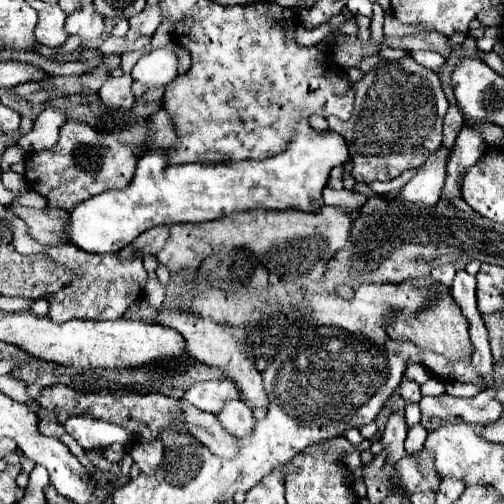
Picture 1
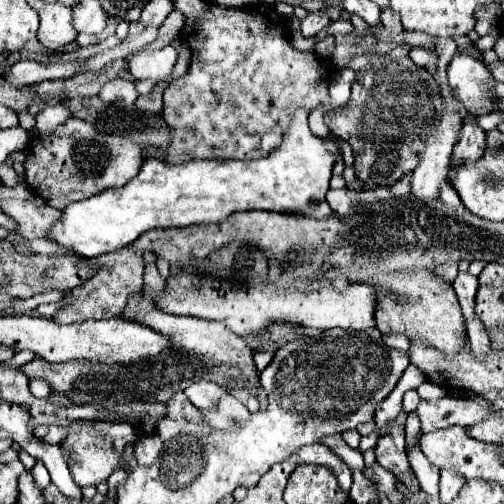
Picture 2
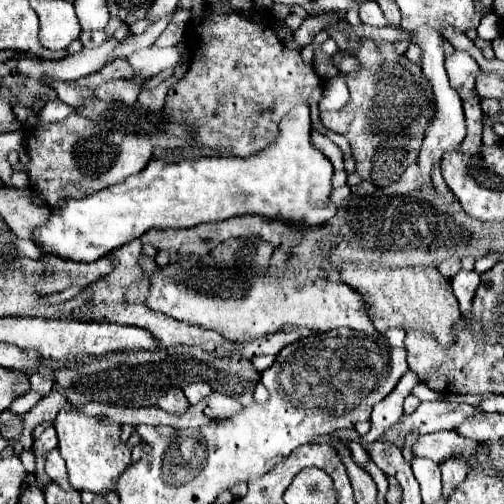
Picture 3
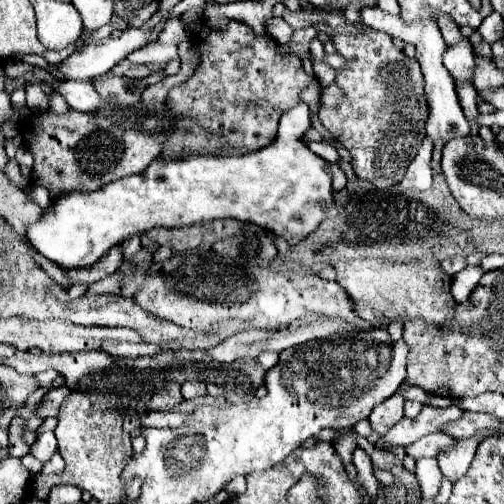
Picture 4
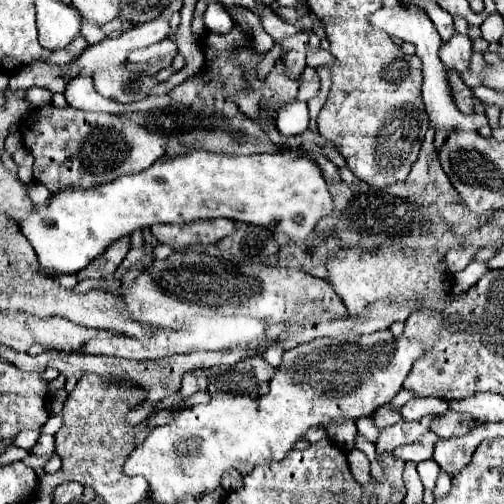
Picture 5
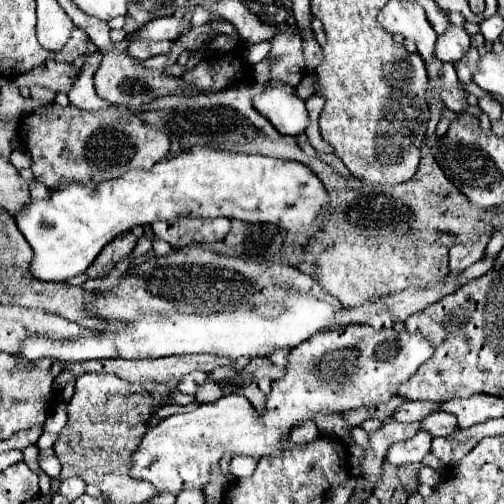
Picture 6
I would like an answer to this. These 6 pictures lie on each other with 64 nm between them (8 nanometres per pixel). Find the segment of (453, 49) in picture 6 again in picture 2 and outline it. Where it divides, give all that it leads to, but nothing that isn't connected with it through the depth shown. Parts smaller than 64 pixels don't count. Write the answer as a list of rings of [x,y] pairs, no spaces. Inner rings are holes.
[[[456,54],[448,64],[448,84],[454,96],[476,116],[494,110],[496,96],[486,88],[490,80],[488,68],[468,54]]]

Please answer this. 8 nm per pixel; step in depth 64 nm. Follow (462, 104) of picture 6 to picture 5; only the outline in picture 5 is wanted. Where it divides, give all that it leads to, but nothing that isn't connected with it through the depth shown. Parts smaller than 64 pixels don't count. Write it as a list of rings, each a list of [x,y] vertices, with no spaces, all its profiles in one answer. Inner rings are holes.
[[[448,68],[448,82],[450,82],[450,90],[452,90],[452,98],[454,104],[460,112],[464,114],[472,114],[472,90],[462,82],[462,78],[458,76],[458,72]]]

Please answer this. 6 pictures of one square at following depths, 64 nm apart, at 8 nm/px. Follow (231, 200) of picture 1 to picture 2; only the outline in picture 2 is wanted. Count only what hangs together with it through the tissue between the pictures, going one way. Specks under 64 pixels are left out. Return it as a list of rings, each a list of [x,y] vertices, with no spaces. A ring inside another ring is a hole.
[[[298,108],[292,114],[290,126],[284,134],[284,140],[278,148],[274,148],[268,156],[260,160],[192,160],[184,164],[169,164],[165,161],[164,168],[148,168],[148,180],[131,179],[120,188],[110,188],[100,194],[94,194],[82,202],[72,202],[62,210],[60,220],[50,228],[48,240],[60,244],[66,250],[82,258],[96,258],[114,250],[120,250],[132,244],[142,232],[152,228],[178,228],[192,224],[210,224],[222,222],[232,212],[246,210],[266,210],[266,212],[284,212],[284,214],[302,214],[322,220],[322,216],[332,216],[332,208],[326,202],[326,192],[330,188],[332,166],[336,156],[340,156],[340,148],[330,140],[318,140],[308,126],[309,113]]]

